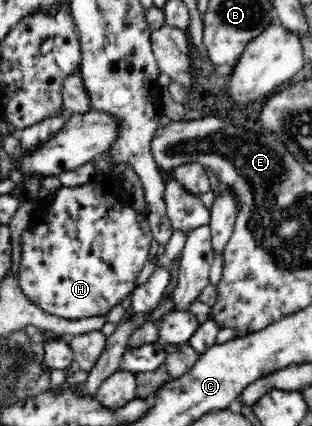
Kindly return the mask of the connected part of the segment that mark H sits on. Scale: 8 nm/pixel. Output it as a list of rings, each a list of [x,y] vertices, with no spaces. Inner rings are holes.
[[[92,182],[79,184],[76,186],[62,185],[51,198],[42,198],[39,205],[34,209],[32,223],[24,229],[18,240],[20,248],[16,251],[20,255],[20,267],[18,270],[20,287],[24,294],[28,296],[36,305],[38,312],[51,312],[54,316],[62,316],[69,320],[80,320],[80,318],[90,318],[90,316],[105,316],[114,308],[120,305],[124,299],[130,297],[137,288],[137,280],[150,258],[150,246],[152,246],[153,234],[146,215],[138,214],[128,202],[118,200],[110,193],[108,184],[96,185]]]

